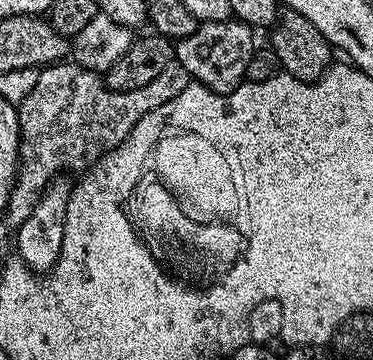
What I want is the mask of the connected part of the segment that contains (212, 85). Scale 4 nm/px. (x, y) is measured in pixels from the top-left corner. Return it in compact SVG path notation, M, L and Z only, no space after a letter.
M202 22L195 32L191 32L191 36L176 43L176 65L183 67L192 81L214 90L216 94L229 94L246 81L247 64L251 64L255 53L253 34L254 27L246 22Z

